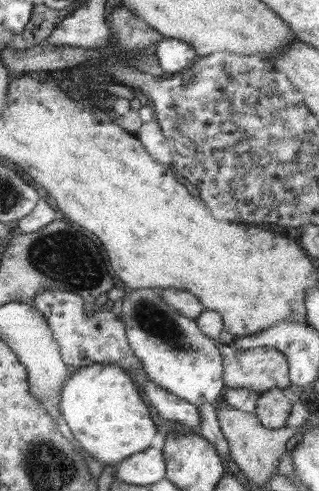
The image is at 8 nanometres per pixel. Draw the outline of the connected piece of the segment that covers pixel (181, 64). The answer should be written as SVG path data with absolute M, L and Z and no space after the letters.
M164 38L157 43L155 54L166 73L180 73L190 69L198 58L197 50L189 42Z

